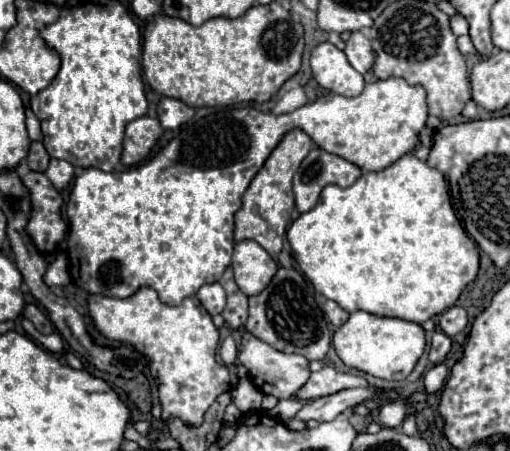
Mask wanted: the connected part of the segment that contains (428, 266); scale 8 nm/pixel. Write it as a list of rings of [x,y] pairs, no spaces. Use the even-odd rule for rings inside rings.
[[[411,153],[383,171],[363,173],[351,187],[327,185],[319,203],[291,223],[287,241],[315,291],[339,303],[345,311],[367,311],[377,317],[399,317],[415,323],[433,319],[453,307],[461,291],[475,279],[480,263],[475,241],[455,217],[443,173]]]

